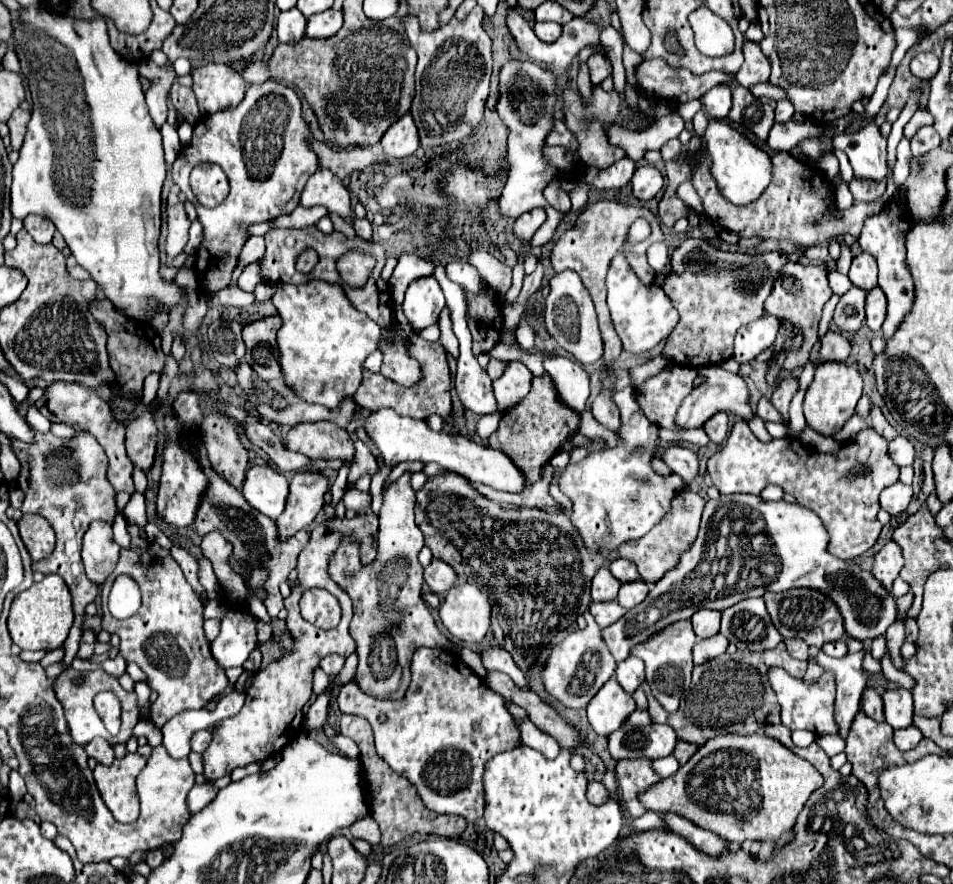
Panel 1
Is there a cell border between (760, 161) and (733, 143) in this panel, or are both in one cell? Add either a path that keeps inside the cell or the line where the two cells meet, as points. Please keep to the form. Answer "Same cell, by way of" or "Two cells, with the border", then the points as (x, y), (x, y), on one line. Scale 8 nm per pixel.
Same cell, by way of (747, 152)

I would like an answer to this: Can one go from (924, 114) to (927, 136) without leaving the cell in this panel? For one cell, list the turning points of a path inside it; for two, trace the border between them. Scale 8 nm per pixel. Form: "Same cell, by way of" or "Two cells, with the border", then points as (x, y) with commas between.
Two cells, with the border (910, 140), (912, 139), (912, 137), (914, 137), (914, 135), (916, 135), (916, 131), (918, 131), (920, 127), (933, 125)

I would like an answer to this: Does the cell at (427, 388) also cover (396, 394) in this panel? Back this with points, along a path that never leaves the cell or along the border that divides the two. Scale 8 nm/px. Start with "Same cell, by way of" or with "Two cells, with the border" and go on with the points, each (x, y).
Same cell, by way of (414, 402)

